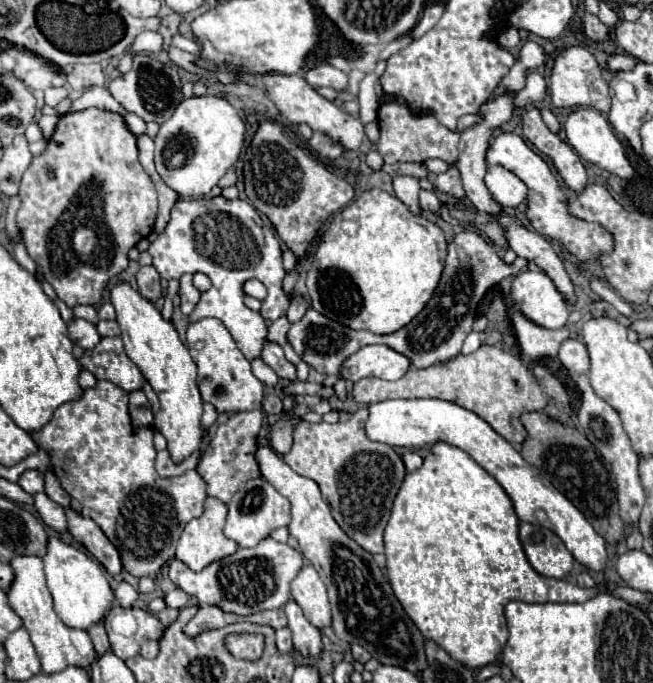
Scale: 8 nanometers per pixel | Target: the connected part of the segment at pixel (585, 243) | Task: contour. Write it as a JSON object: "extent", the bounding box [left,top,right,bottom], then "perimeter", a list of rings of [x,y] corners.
{"extent":[485,133,613,261],"perimeter":[[[499,133],[493,139],[493,143],[489,145],[485,161],[509,169],[511,173],[515,173],[527,185],[527,189],[529,189],[527,217],[529,217],[531,225],[541,235],[547,235],[547,237],[559,241],[579,261],[593,261],[593,259],[599,257],[599,253],[609,253],[611,251],[613,241],[611,241],[609,233],[603,233],[603,229],[599,229],[599,225],[591,225],[587,221],[575,221],[575,217],[571,217],[567,213],[565,195],[563,195],[557,179],[553,177],[549,165],[539,157],[537,152],[531,151],[527,147],[523,137],[519,137],[515,133]]]}

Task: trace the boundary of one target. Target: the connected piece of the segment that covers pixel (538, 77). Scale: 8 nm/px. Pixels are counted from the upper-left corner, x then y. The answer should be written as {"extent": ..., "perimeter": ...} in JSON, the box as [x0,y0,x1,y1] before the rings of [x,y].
{"extent":[515,73,547,107],"perimeter":[[[529,73],[527,85],[515,95],[515,107],[527,107],[541,101],[547,95],[545,77],[541,73]]]}

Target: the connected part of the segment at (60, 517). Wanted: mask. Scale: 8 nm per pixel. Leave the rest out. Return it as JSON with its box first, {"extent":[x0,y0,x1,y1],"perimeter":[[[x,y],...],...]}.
{"extent":[35,493,67,533],"perimeter":[[[45,493],[35,495],[35,509],[37,509],[37,513],[41,515],[41,519],[45,521],[47,527],[51,527],[57,533],[67,531],[67,519],[65,519],[63,507],[55,505],[55,501],[51,501]]]}

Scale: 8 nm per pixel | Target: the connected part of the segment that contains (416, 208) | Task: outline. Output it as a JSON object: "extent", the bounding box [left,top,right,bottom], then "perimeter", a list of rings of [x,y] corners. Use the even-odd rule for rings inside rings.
{"extent":[393,177,421,215],"perimeter":[[[395,177],[393,179],[393,189],[399,201],[403,201],[411,213],[421,215],[421,205],[419,205],[419,181],[413,177]]]}

